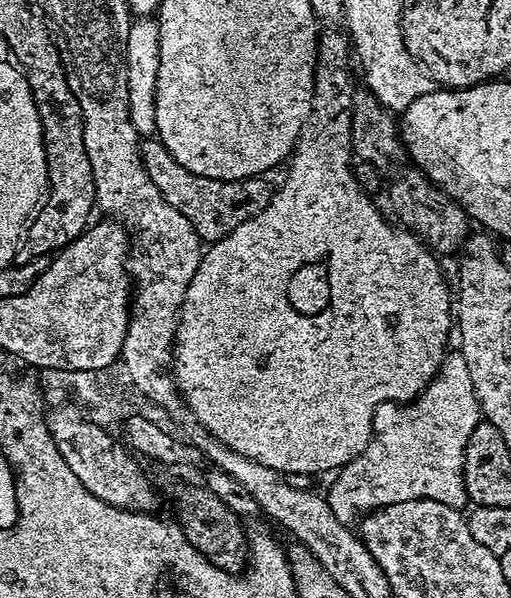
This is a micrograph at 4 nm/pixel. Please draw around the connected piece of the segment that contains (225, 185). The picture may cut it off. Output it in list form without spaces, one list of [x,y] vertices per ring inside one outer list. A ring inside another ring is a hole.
[[[145,138],[140,141],[140,152],[142,164],[146,168],[151,181],[159,188],[159,193],[167,200],[184,218],[190,220],[194,230],[202,241],[212,242],[222,240],[229,236],[235,226],[247,222],[259,209],[261,209],[261,178],[218,178],[216,176],[200,176],[183,166],[179,160],[174,158],[173,153],[167,150],[167,146],[160,139]]]

